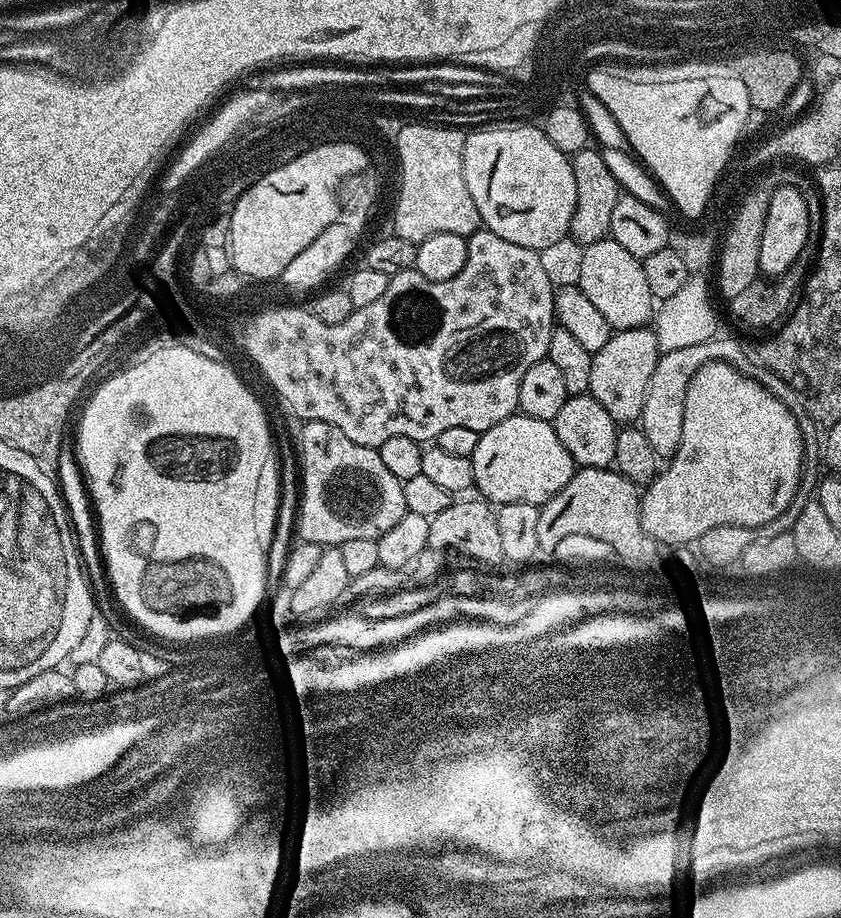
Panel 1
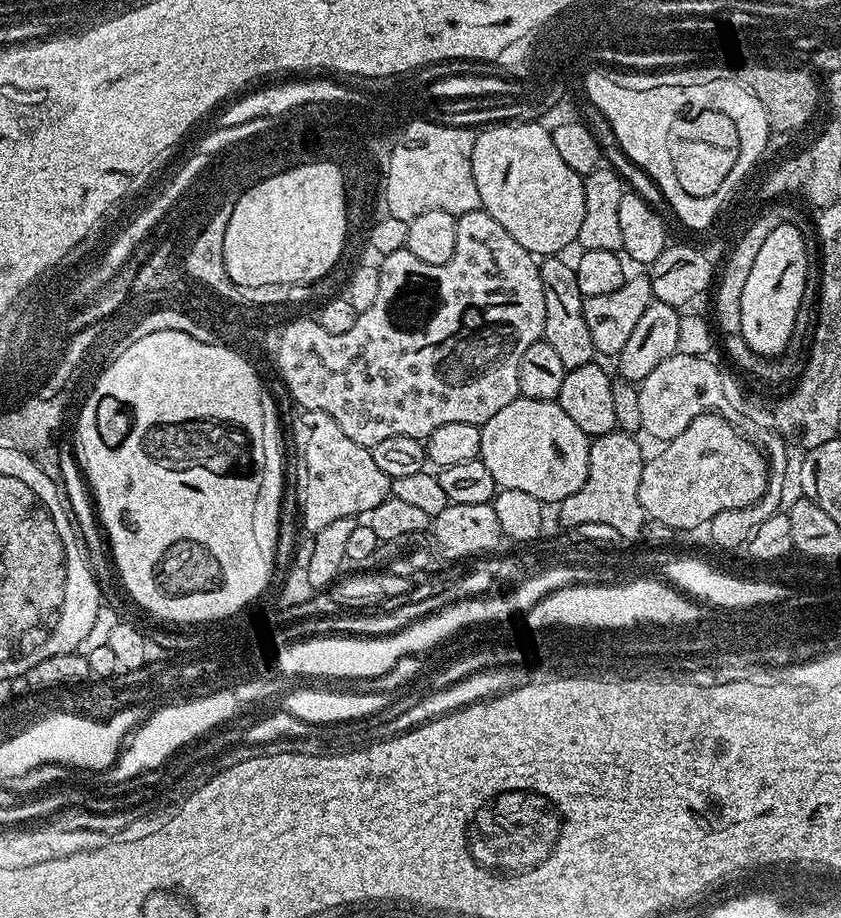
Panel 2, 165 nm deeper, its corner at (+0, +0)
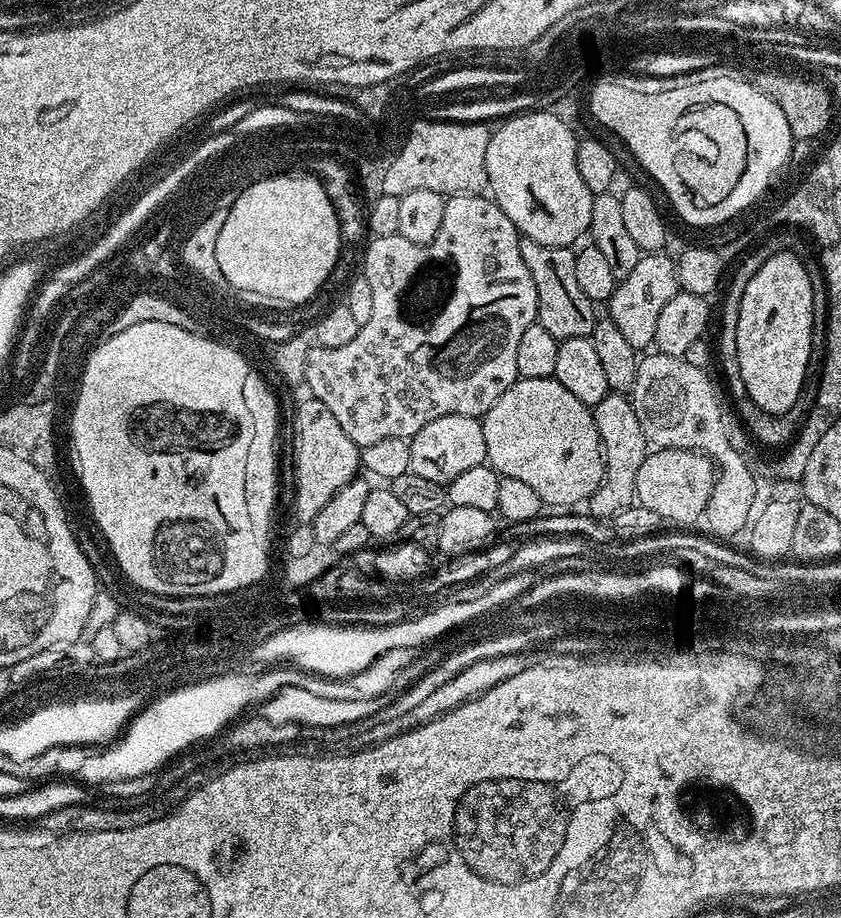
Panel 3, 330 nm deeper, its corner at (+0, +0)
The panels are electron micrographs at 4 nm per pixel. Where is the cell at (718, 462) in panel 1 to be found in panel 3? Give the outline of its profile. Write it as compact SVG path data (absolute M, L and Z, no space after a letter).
M656 448L649 451L648 456L638 469L638 482L636 483L636 500L642 506L654 510L669 525L692 524L703 517L706 506L712 497L712 491L718 479L718 468L713 457L694 452L691 448Z

